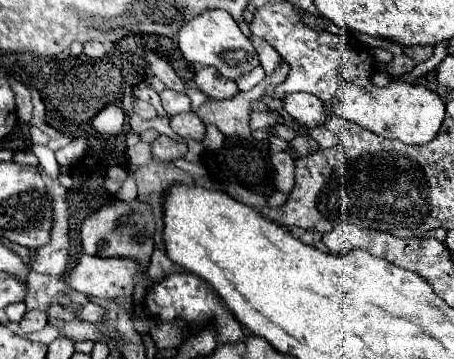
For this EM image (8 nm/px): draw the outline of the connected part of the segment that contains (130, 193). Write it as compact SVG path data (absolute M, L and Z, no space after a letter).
M129 174L129 178L125 180L125 184L119 188L119 192L115 194L115 198L121 200L121 202L125 202L125 204L129 204L129 202L133 202L133 200L137 198L137 188L135 188L135 182L133 182L131 174Z

